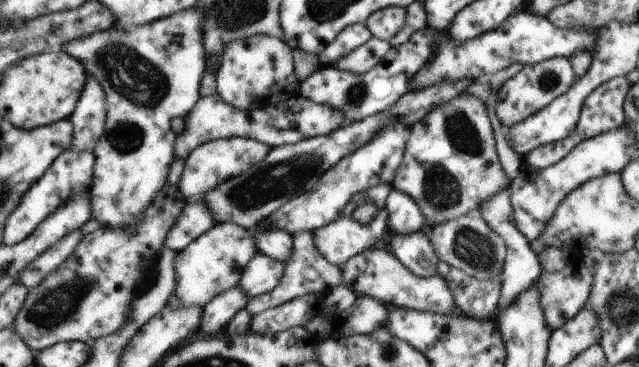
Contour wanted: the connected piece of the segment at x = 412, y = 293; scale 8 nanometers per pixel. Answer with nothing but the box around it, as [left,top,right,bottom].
[339,249,457,315]

